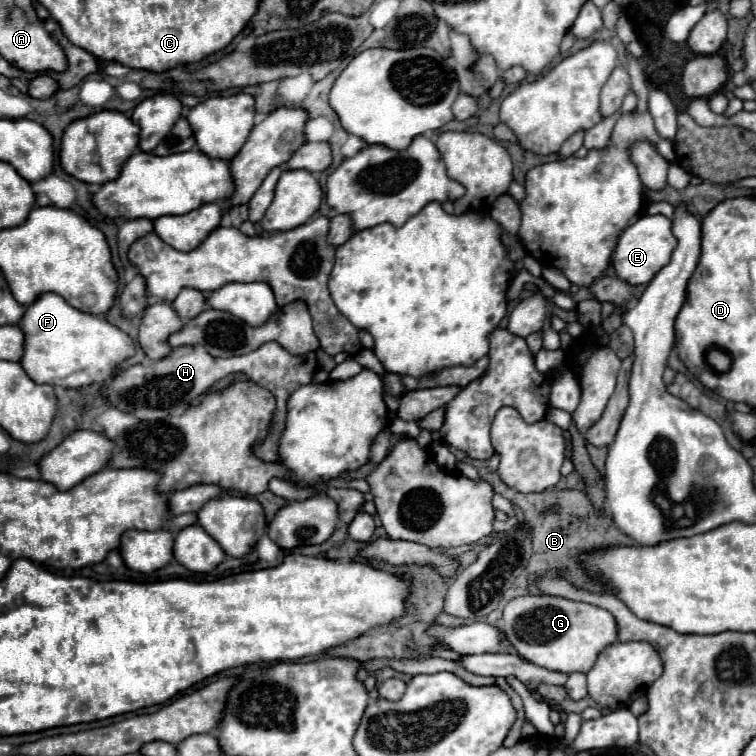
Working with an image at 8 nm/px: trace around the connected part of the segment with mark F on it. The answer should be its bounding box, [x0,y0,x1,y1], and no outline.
[20,294,136,390]

